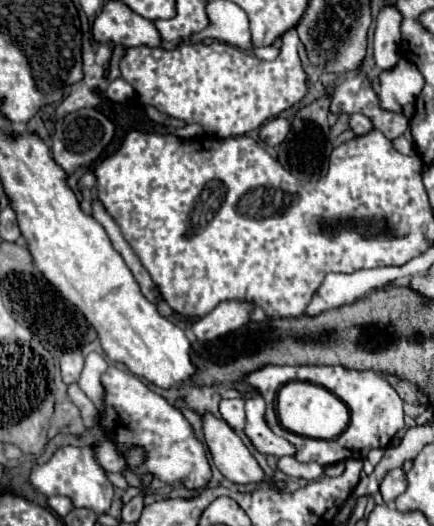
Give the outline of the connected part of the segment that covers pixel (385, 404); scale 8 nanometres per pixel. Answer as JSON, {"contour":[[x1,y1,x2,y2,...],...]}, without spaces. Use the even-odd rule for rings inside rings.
{"contour":[[267,364,259,370,253,370,245,376,245,382,249,386,253,386,255,390,259,390,259,394,263,396,265,404,267,404,267,412,265,412,265,420,269,424,269,428,277,434,283,436,289,444,295,446,295,458,299,462,317,462,321,466,331,466,349,458,355,460,365,460,369,450,373,448,387,448,391,438,403,428,403,400,399,398,399,394,393,390,393,386,379,376,373,370,349,370,343,366,277,366,277,364],[289,380,303,380,303,382,311,382,311,384,319,384,323,388,327,388,329,392,333,392,337,398,341,398,351,414,349,420,349,428,333,438,333,440,315,440,315,438,305,438,305,436,297,436,289,430,285,430,275,414,275,396,277,390,287,384]]}

